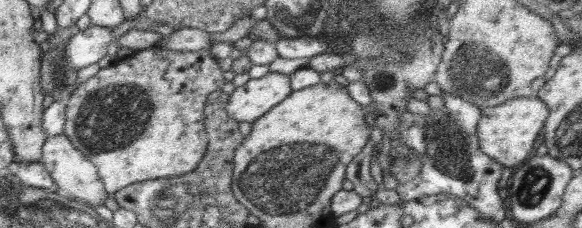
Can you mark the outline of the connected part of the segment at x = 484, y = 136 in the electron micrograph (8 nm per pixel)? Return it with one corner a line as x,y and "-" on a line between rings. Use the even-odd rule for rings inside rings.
522,97
509,100
497,107
483,108
480,114
477,139
481,151
503,167
511,168
522,165
532,153
536,138
540,135
545,120
548,118
549,110
537,97

